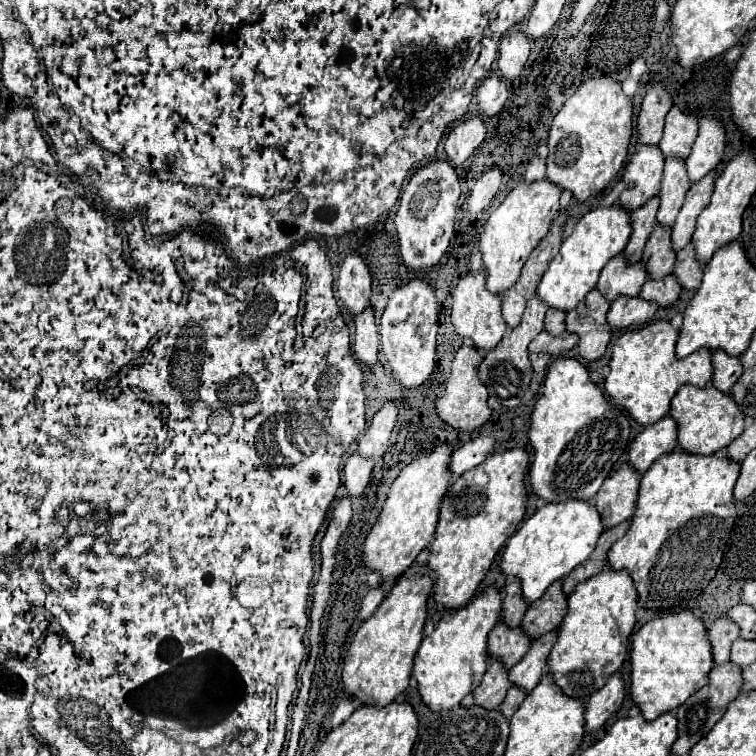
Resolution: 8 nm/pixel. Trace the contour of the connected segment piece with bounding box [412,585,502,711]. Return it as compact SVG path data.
M490 585L464 607L446 613L438 621L434 633L422 641L414 659L412 675L418 679L420 695L430 709L434 711L452 709L470 691L478 687L490 661L486 659L486 639L488 633L498 623L500 605L502 605L502 595L498 595L498 587Z

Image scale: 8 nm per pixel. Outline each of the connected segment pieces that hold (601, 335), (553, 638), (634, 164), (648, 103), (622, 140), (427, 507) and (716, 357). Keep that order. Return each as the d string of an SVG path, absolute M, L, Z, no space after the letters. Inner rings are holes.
M592 289L586 299L566 315L566 329L580 335L578 353L586 361L600 359L614 335L614 329L606 323L608 309L610 301L602 299L598 289Z
M556 627L556 631L542 635L542 639L536 639L532 643L530 651L524 655L524 659L520 659L510 669L510 681L514 685L522 687L524 691L532 691L536 687L536 683L540 681L540 677L544 675L546 659L548 659L556 641L558 641L558 627Z
M638 145L636 155L632 155L626 171L624 181L626 189L622 191L618 203L626 209L638 209L644 205L652 195L658 193L658 183L662 181L662 167L664 155L658 147Z
M656 83L648 89L642 101L640 117L638 117L638 135L640 143L656 145L662 139L664 117L672 107L672 95L668 93L664 83Z
M598 77L598 79L588 79L586 83L582 83L552 121L550 135L548 135L550 155L548 155L546 177L558 183L562 189L572 191L572 195L580 203L586 201L592 191L602 191L618 175L628 155L628 145L632 137L632 115L634 115L632 97L624 95L622 85L618 81L610 77Z
M446 441L422 455L420 459L408 463L398 479L392 483L388 499L382 507L378 523L370 529L364 541L364 565L378 571L382 577L396 577L406 571L418 553L430 545L434 537L434 527L438 525L438 503L442 503L442 495L450 491L450 483L454 475L450 471L450 455L454 447Z
M714 351L712 353L712 365L714 365L712 383L720 391L726 391L726 393L734 387L734 383L744 373L744 367L742 367L740 357L738 359L730 359L730 355L722 355L722 351Z

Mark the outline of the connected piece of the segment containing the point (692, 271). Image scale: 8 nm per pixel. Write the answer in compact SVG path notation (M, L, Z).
M690 241L682 251L678 251L678 259L674 265L674 275L680 281L682 287L686 289L696 289L700 287L702 281L702 273L704 265L698 263L698 259L694 257L694 243Z

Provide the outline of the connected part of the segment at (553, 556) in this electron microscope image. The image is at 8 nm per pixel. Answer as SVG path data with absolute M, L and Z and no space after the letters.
M568 499L566 503L548 503L540 507L522 527L510 537L500 567L506 575L514 575L522 581L522 593L528 603L534 603L542 593L558 579L564 579L574 567L584 563L604 531L598 509L592 501Z

